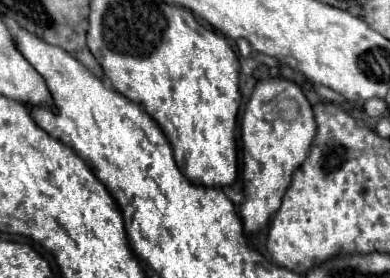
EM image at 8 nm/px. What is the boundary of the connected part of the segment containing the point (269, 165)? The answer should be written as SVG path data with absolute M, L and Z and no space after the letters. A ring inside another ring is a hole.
M276 77L256 83L242 117L242 175L246 199L240 205L240 213L248 233L262 229L270 215L280 207L294 169L298 169L298 165L302 165L310 153L314 133L316 121L312 103L294 81Z

